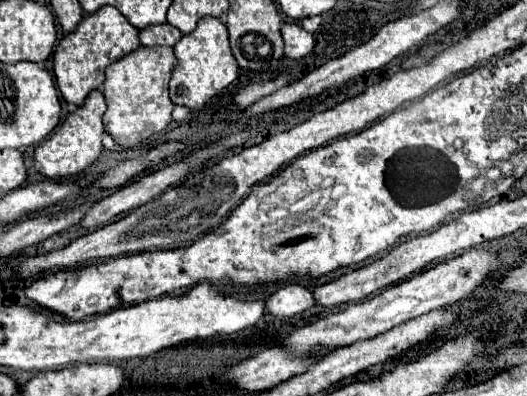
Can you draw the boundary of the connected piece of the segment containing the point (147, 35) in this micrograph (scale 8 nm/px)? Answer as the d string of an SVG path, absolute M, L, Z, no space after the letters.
M171 24L151 26L139 32L139 40L143 46L175 46L183 34Z

